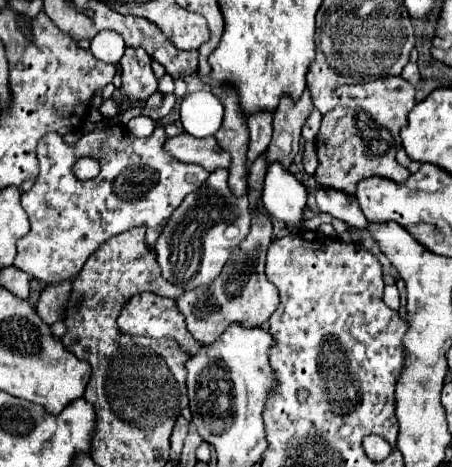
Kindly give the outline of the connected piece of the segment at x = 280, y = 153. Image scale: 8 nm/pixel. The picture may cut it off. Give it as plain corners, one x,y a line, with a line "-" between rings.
309,90
303,92
301,98
293,100
283,96
273,116
273,140
267,148
267,162
279,160
289,166
299,152
299,136
301,126
313,110
313,96

